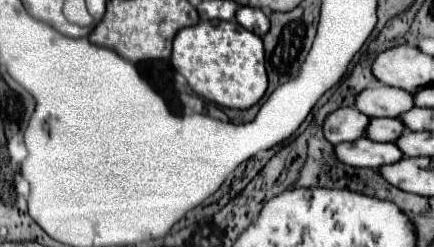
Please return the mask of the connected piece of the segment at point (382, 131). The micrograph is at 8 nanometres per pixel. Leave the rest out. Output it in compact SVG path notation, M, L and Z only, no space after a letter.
M371 119L369 129L365 129L365 137L371 141L395 141L403 131L403 123L399 119Z

